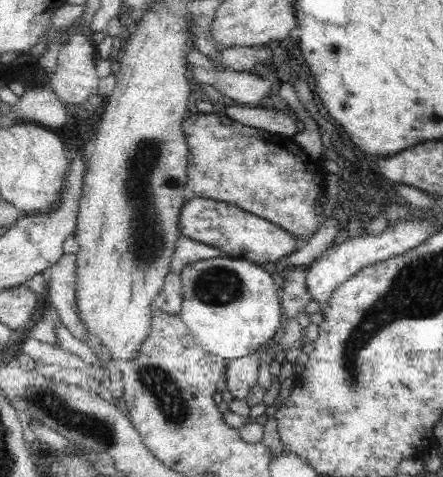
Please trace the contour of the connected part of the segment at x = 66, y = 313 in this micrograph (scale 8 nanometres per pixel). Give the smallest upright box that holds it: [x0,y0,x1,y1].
[44,254,86,342]

